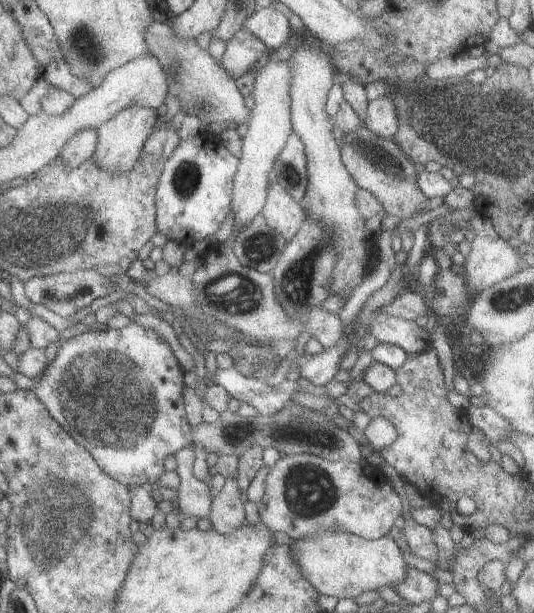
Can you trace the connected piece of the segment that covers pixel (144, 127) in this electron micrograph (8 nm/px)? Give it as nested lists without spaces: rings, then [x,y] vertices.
[[[135,105],[122,110],[115,118],[108,120],[100,129],[100,142],[94,159],[96,163],[113,175],[122,175],[136,168],[145,145],[154,131],[159,112],[153,107]]]

